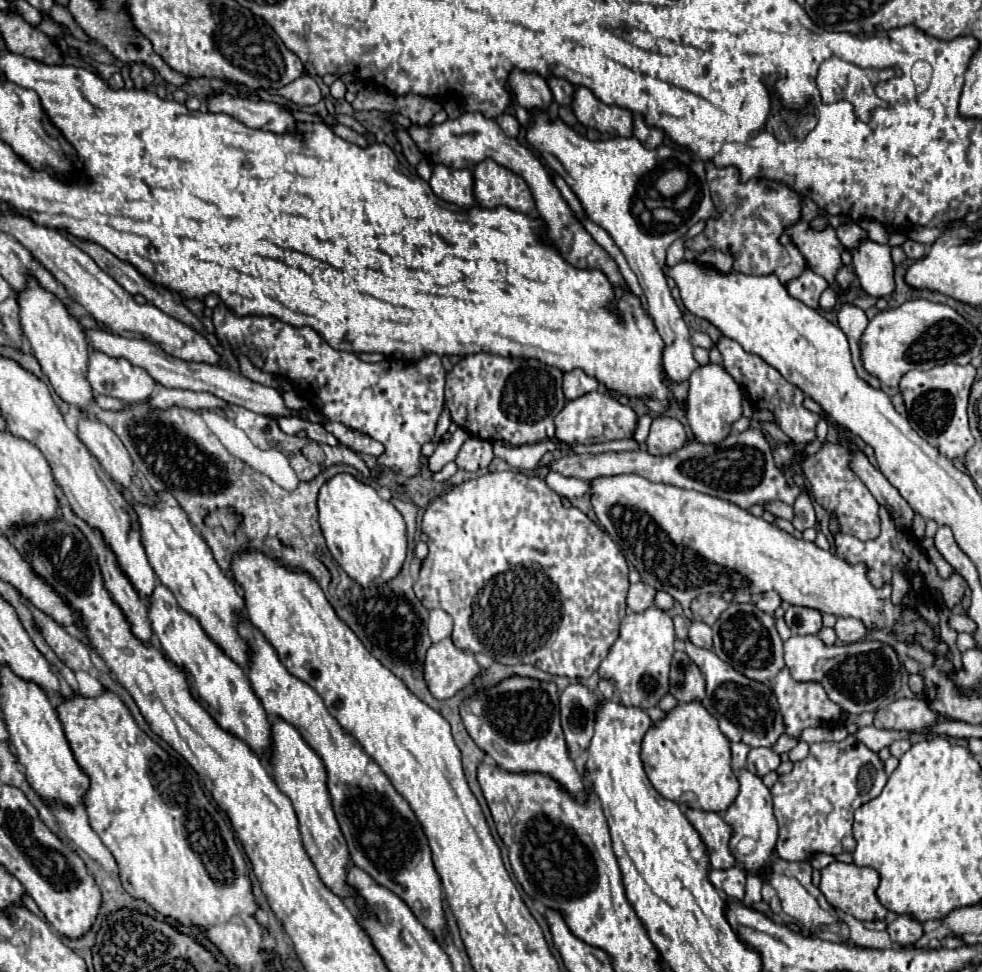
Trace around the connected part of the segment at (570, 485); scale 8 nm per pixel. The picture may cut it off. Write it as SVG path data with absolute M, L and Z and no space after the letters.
M552 469L546 475L546 483L560 497L568 497L568 499L578 499L578 497L582 497L582 495L586 495L590 491L590 483L588 481L564 477L564 475L560 475L558 471L552 471Z

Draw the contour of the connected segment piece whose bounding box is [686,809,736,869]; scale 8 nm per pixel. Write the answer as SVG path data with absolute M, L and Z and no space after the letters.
M688 809L686 817L694 825L698 835L702 837L708 857L710 857L710 865L714 869L728 869L728 867L736 865L736 859L732 857L732 853L728 849L728 839L732 835L732 827L722 819L720 813Z

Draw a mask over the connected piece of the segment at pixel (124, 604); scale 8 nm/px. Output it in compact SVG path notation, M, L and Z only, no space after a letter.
M60 489L56 491L56 495L60 495L60 511L62 511L62 517L64 517L66 521L74 523L74 525L76 525L76 527L86 535L86 539L90 541L90 545L92 545L92 549L94 549L94 553L96 553L96 557L98 557L98 565L100 565L100 569L102 569L102 575L104 575L104 585L106 585L106 589L110 591L112 599L120 605L120 609L122 609L124 615L128 617L128 621L132 623L132 633L134 633L138 639L142 639L144 643L150 643L152 627L150 627L150 621L148 621L148 603L138 595L138 591L132 587L132 583L128 581L128 577L124 575L124 571L118 567L116 555L114 555L114 551L104 543L104 537L100 535L100 531L96 531L94 527L88 527L88 523L84 523L84 521L82 521L82 519L72 511L70 503L64 505L64 495L62 495Z

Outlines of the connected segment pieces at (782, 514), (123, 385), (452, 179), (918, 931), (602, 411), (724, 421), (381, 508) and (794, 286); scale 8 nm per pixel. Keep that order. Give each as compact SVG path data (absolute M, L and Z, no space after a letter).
M774 501L774 503L768 503L768 505L764 505L764 507L766 507L766 511L774 513L774 515L776 515L776 517L780 517L780 519L788 519L788 521L792 521L792 519L794 519L794 511L792 511L792 507L790 507L790 505L786 505L786 503Z
M90 351L88 383L94 393L138 403L152 395L154 379L126 359L108 357L102 351Z
M434 165L430 177L432 191L458 207L474 207L474 191L472 191L472 171L470 169L450 169L446 165Z
M898 915L888 923L888 935L892 943L914 945L922 937L922 925L908 915Z
M592 391L578 399L572 399L564 405L560 415L556 417L556 437L564 443L602 443L614 439L634 437L638 427L638 415L630 405L622 405L618 399L608 395L606 391Z
M714 363L702 365L700 369L696 369L690 375L686 417L688 417L688 425L690 425L698 443L720 443L720 441L724 441L732 431L732 423L742 417L740 385L720 365L714 365Z
M336 475L320 489L318 497L318 511L320 511L320 527L328 545L330 555L336 563L348 573L350 579L360 583L360 587L378 587L388 583L400 573L400 567L406 559L406 527L402 515L390 501L384 501L370 485L356 481L352 475Z
M804 269L796 279L786 283L786 291L790 297L796 297L798 301L802 301L808 307L818 307L818 299L822 295L822 291L828 287L826 279L816 275L810 269Z

